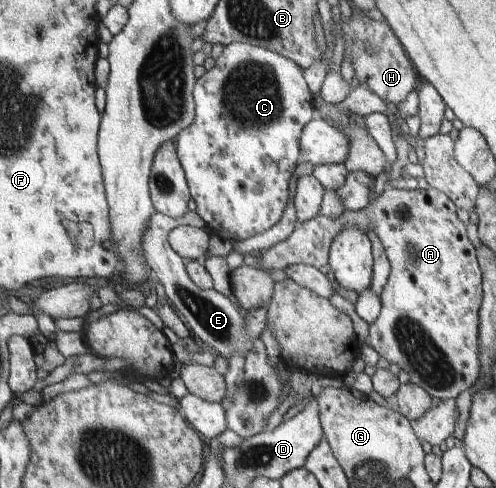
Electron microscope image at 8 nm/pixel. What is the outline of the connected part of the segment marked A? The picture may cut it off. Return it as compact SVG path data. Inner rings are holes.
M385 187L382 193L375 198L375 201L370 203L361 215L356 214L353 210L346 209L338 218L328 218L326 215L318 215L308 222L298 224L294 229L294 232L278 244L275 244L270 249L267 249L260 255L260 264L262 270L270 269L285 269L293 264L306 263L310 266L317 266L322 268L329 264L330 249L333 240L346 228L358 226L365 231L374 231L376 238L379 238L380 244L384 249L385 255L389 262L389 273L387 276L386 284L382 287L379 301L381 304L378 316L376 320L369 325L368 344L370 344L374 350L382 356L384 360L387 360L389 364L396 364L398 368L404 370L409 376L409 382L414 383L416 386L422 387L435 402L454 399L462 390L470 388L472 384L477 380L479 360L476 358L476 328L480 328L480 319L476 316L476 310L480 310L480 271L474 258L474 247L468 240L466 232L464 232L464 224L456 218L454 214L454 204L450 202L450 199L442 194L439 190L429 187L427 190L416 189L414 191L408 191L403 189L393 189L392 187Z

